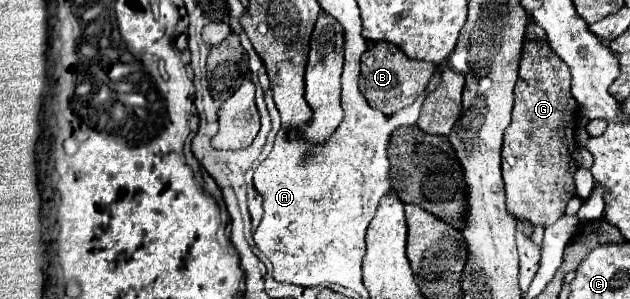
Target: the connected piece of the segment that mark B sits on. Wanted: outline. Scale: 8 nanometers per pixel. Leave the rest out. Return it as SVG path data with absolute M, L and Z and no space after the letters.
M378 42L372 44L372 48L368 48L362 54L362 72L358 88L372 108L378 108L382 114L394 114L400 108L410 106L424 92L434 72L436 72L434 64L424 60L410 60L408 56L402 56L402 52L394 48L394 44Z

